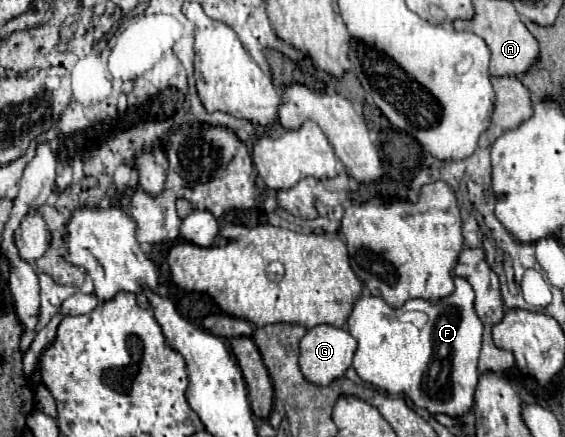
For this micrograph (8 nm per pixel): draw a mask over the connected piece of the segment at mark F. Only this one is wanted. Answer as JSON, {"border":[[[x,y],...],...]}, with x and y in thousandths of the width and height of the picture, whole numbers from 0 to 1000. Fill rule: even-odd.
{"border":[[[807,634],[807,666],[779,689],[758,684],[726,684],[712,703],[697,707],[680,684],[662,675],[644,675],[630,684],[619,735],[612,739],[619,767],[634,780],[634,799],[627,808],[623,840],[637,858],[641,872],[690,899],[690,904],[715,904],[736,931],[747,931],[761,945],[789,945],[789,950],[821,950],[839,927],[839,890],[846,876],[846,812],[853,785],[853,735],[839,707],[839,661],[818,634]],[[715,712],[750,712],[758,735],[750,748],[736,748],[729,739],[712,739],[708,725]]]}

